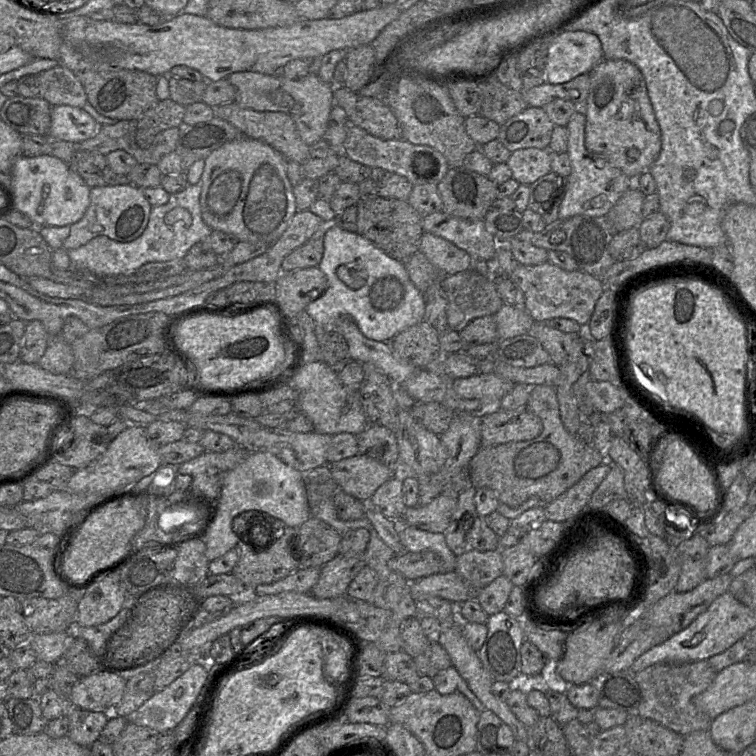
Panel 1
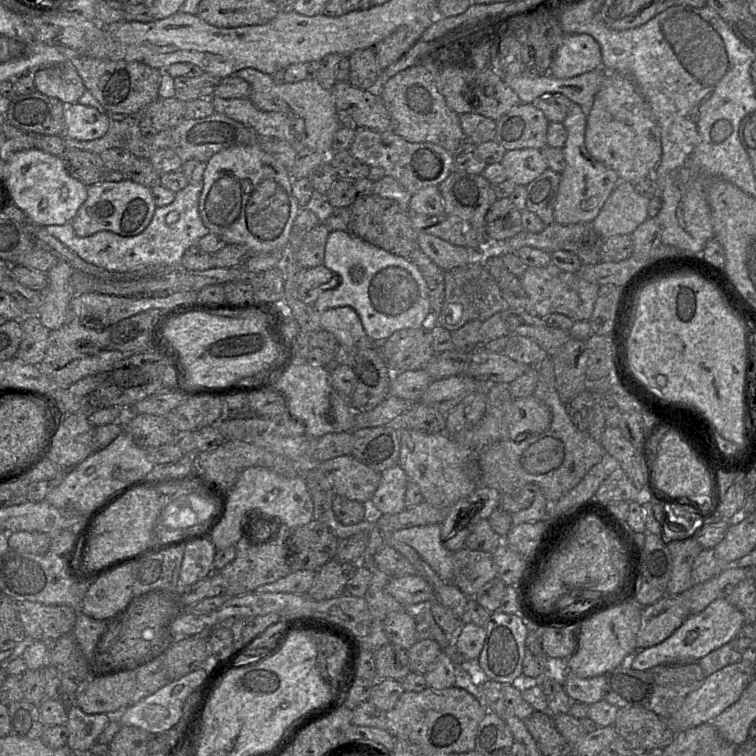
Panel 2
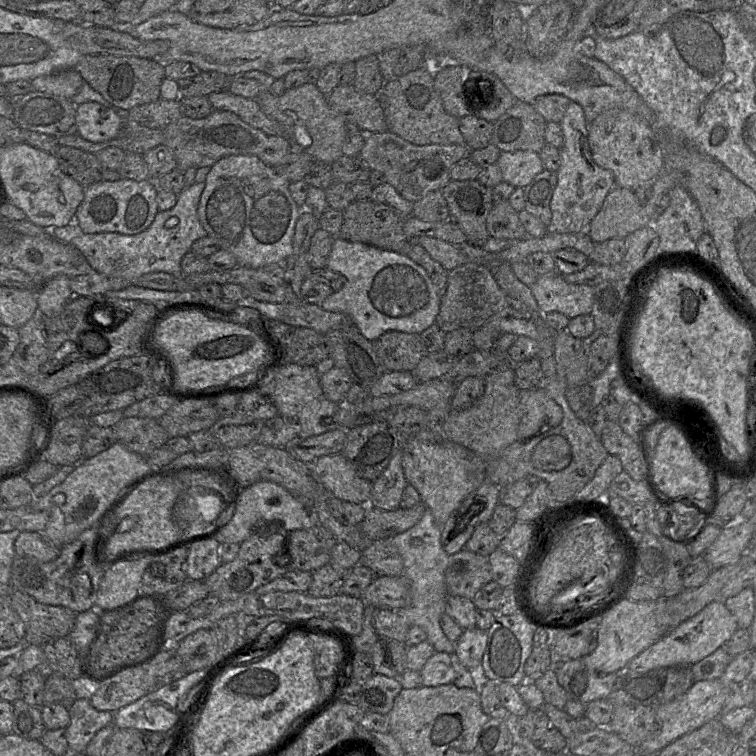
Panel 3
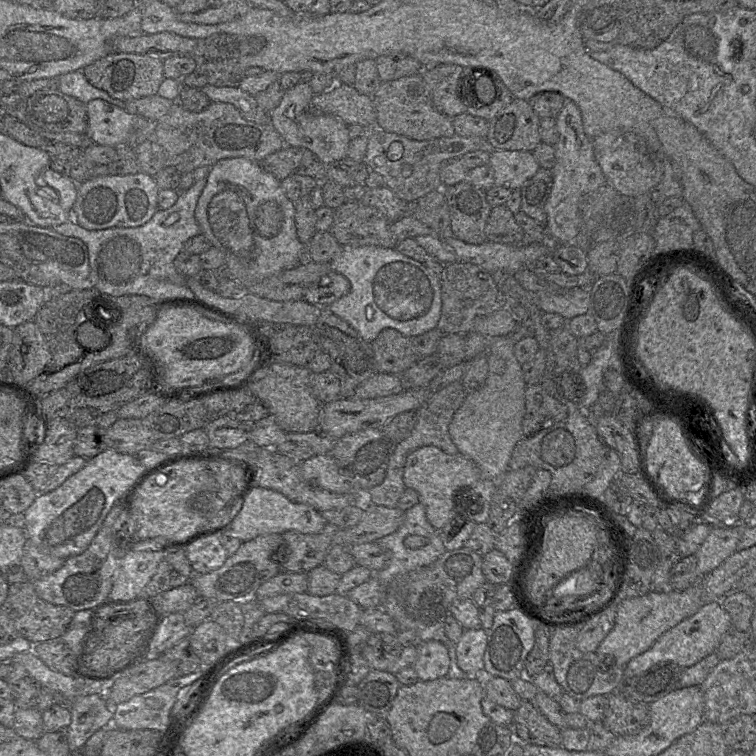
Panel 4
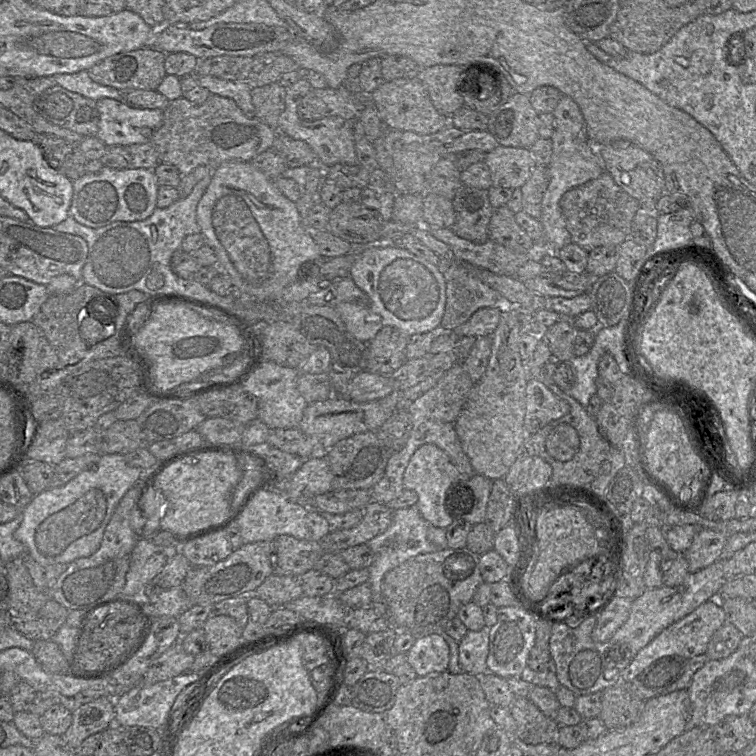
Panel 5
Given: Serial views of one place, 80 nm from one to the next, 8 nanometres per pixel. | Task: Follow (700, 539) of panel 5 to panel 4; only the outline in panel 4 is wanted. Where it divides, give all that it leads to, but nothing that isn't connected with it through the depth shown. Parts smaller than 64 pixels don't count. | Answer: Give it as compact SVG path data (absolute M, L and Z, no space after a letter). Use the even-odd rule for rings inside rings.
M744 527L713 528L694 554L698 571L705 576L737 551Z

